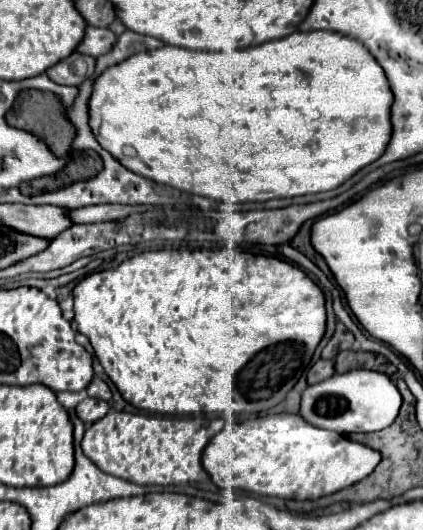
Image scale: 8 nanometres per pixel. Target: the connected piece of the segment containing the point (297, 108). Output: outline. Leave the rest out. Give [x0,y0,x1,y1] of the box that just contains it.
[89,30,393,204]

